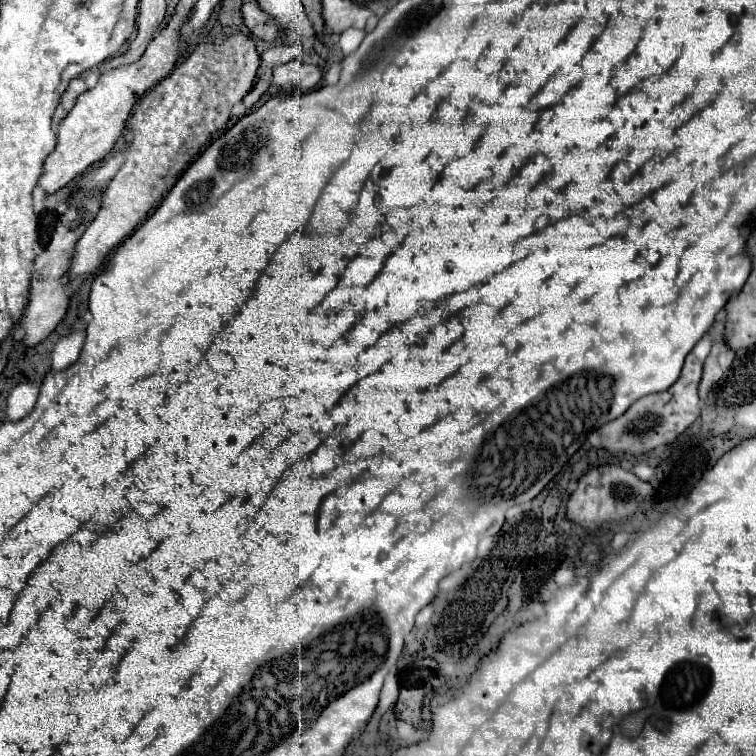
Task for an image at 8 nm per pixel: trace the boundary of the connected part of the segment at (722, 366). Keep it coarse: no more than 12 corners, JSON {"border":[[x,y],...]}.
{"border":[[725,311],[709,329],[711,353],[705,359],[699,397],[727,375],[735,351],[725,345]]}

